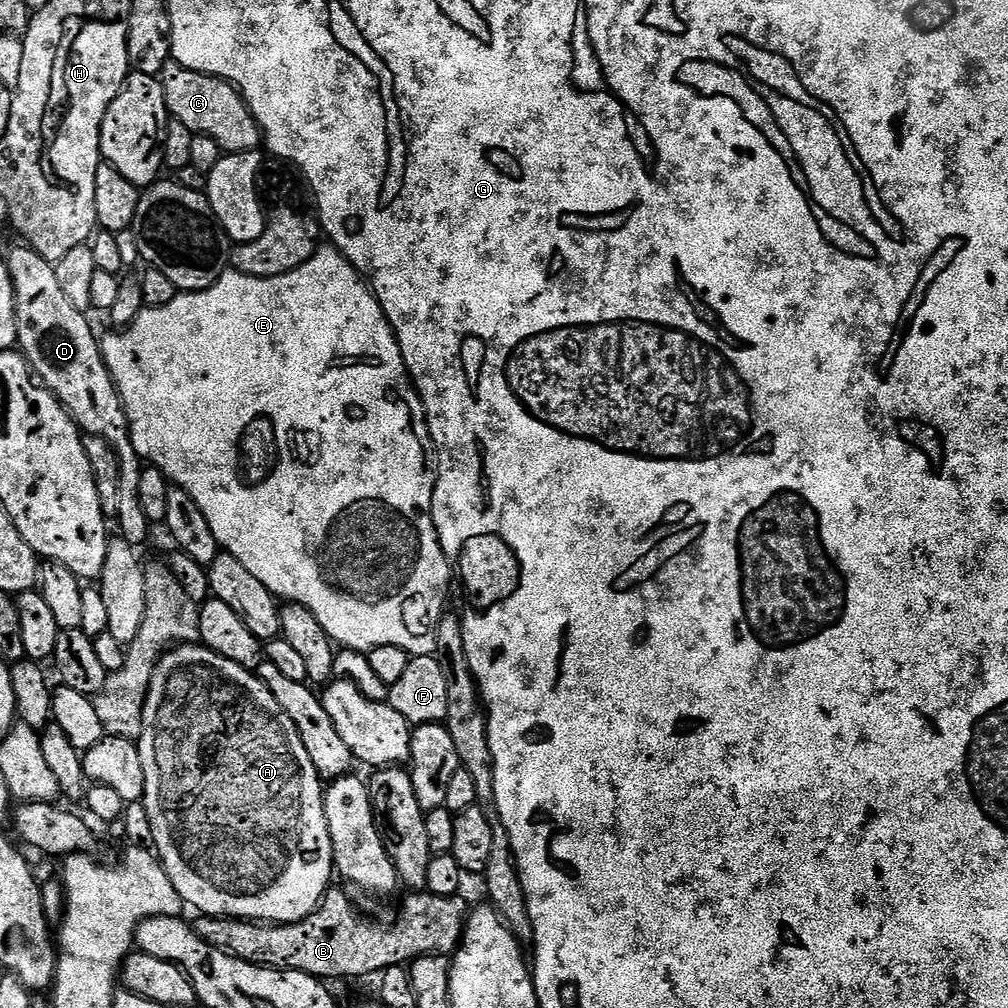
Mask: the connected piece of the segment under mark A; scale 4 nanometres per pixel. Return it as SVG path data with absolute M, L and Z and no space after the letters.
M200 642L182 644L165 652L156 664L150 690L146 694L138 747L142 758L142 774L146 774L142 803L150 818L154 852L185 905L192 907L193 904L197 913L205 916L227 916L234 920L270 924L293 924L304 920L320 905L334 877L330 828L326 826L324 809L325 785L314 770L314 762L310 762L310 754L306 754L306 746L302 746L302 738L294 722L290 722L290 714L278 706L278 698L270 694L268 685L253 669L238 666L238 662L230 662L230 658L222 658L222 654L205 648Z

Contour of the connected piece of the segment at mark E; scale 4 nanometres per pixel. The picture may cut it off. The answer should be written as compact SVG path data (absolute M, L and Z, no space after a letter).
M321 247L308 259L305 264L290 270L285 276L275 276L274 278L254 278L241 272L231 270L222 273L218 282L201 292L185 292L176 295L171 302L161 308L145 307L143 312L138 314L138 318L133 324L127 325L126 330L112 330L108 337L100 340L100 350L104 353L104 361L112 375L112 381L116 383L117 390L120 391L120 400L124 404L124 409L128 415L128 429L134 442L134 450L140 455L141 461L147 462L151 467L162 470L162 474L167 476L169 481L175 487L186 490L194 502L206 514L206 522L210 522L210 530L214 530L214 538L220 544L221 549L238 558L266 590L270 590L272 595L284 602L301 604L326 630L326 634L341 649L351 650L353 652L369 653L378 646L398 646L406 650L412 656L431 656L436 650L436 627L440 624L441 616L445 615L444 599L448 596L448 583L454 576L454 568L448 559L448 555L442 550L438 530L434 526L432 517L432 499L436 489L438 479L437 469L434 467L434 460L428 457L428 448L430 452L430 437L428 434L428 421L424 418L424 404L420 400L419 394L416 393L416 385L411 376L409 376L400 343L396 340L396 335L392 332L388 320L384 317L382 306L377 302L376 295L373 294L371 287L362 279L359 272L356 271L350 261L334 247Z

